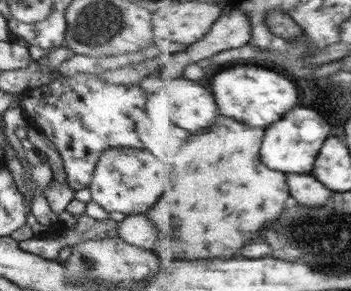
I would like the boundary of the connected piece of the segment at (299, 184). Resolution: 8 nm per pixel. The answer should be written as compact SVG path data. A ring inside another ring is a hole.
M287 173L287 184L290 193L306 207L320 207L326 205L333 190L317 180L312 174Z

